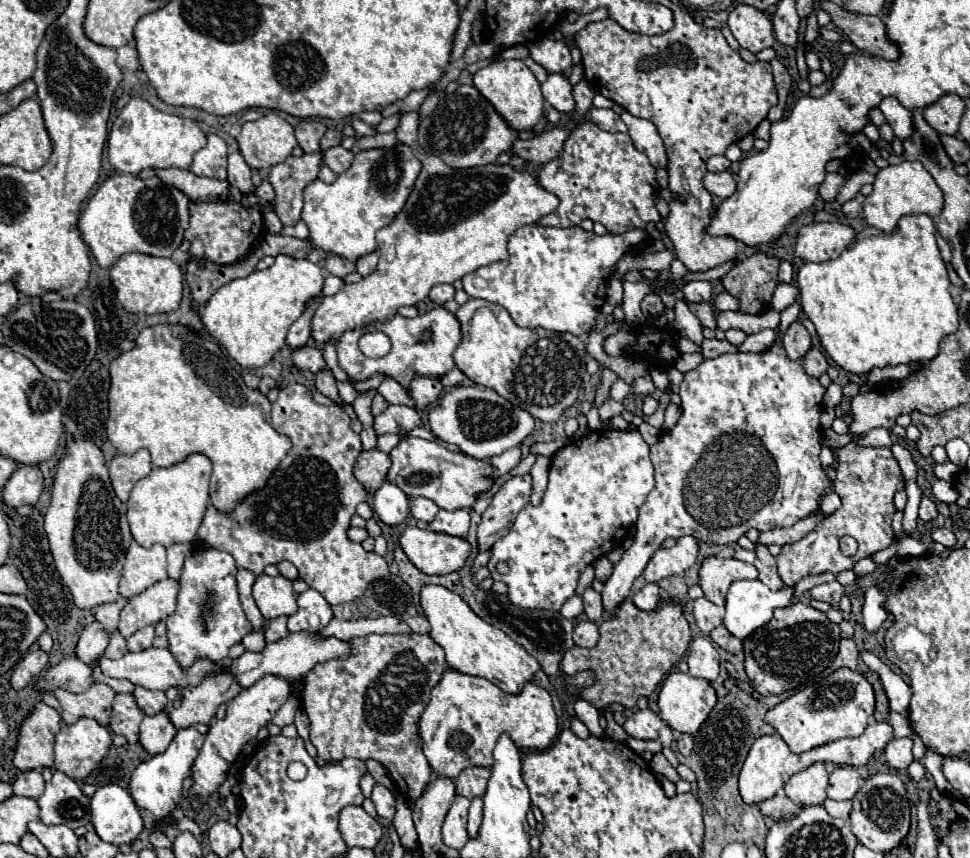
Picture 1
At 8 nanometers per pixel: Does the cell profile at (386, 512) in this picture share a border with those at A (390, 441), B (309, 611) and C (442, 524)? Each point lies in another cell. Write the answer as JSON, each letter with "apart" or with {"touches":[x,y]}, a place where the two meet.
{"A":"apart","B":"apart","C":"apart"}

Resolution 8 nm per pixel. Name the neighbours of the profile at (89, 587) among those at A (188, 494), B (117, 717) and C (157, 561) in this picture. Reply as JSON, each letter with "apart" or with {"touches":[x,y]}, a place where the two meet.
{"A":{"touches":[128,522]},"B":"apart","C":{"touches":[122,569]}}

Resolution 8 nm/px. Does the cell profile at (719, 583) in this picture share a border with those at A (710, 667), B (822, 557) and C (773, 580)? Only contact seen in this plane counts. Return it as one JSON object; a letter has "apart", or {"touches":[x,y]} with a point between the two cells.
{"A":"apart","B":"apart","C":{"touches":[756,569]}}

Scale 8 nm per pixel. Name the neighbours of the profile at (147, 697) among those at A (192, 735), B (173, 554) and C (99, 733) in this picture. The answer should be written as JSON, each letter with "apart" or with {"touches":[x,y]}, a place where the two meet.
{"A":"apart","B":"apart","C":"apart"}

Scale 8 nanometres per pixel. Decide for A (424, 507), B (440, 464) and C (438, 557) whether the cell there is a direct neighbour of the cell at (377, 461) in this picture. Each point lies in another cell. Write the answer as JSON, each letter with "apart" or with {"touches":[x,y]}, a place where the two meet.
{"A":"apart","B":{"touches":[389,467]},"C":"apart"}

